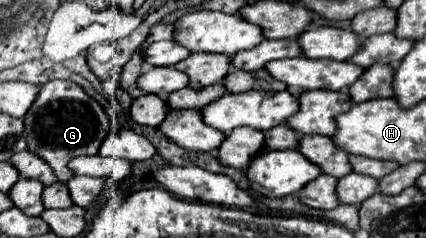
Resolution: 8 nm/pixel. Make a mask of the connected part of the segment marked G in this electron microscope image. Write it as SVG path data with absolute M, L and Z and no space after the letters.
M50 80L48 84L44 84L38 92L36 102L24 116L24 126L28 150L46 160L62 182L68 182L74 176L74 172L70 172L68 168L68 162L76 156L98 154L100 144L114 130L112 118L106 108L70 80Z

